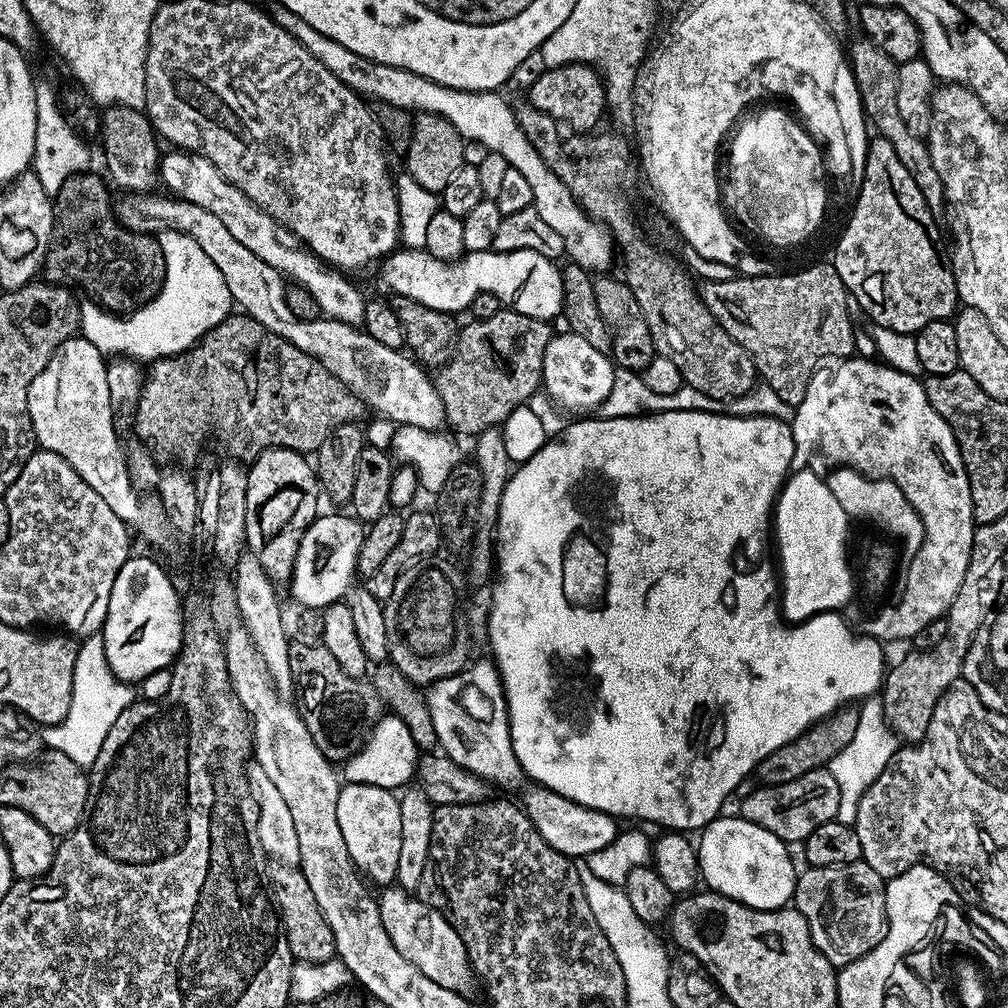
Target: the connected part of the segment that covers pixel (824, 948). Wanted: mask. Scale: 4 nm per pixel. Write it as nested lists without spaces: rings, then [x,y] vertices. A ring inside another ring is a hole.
[[[861,860],[846,867],[807,867],[797,875],[794,906],[810,926],[815,948],[835,968],[875,949],[886,934],[885,879]]]

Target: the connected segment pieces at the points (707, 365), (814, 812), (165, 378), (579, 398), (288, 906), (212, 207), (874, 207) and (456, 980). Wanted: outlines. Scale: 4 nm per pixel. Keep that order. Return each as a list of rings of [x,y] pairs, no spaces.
[[[544,132],[540,136],[540,140],[538,139],[538,144],[542,149],[544,161],[546,161],[548,167],[556,173],[556,177],[558,177],[558,179],[568,187],[570,194],[576,200],[576,203],[579,204],[580,207],[583,208],[593,220],[599,222],[605,229],[607,229],[607,231],[612,233],[612,239],[615,247],[618,249],[619,255],[620,252],[624,255],[624,273],[622,273],[622,279],[624,283],[630,286],[630,290],[634,294],[634,298],[638,298],[638,306],[642,306],[642,314],[646,320],[646,326],[650,328],[650,334],[652,335],[652,341],[654,342],[657,353],[665,356],[666,358],[670,358],[670,362],[674,362],[674,366],[678,366],[678,370],[682,374],[682,378],[684,379],[684,383],[687,387],[698,390],[702,394],[706,394],[715,400],[722,400],[725,402],[733,400],[735,396],[745,396],[747,392],[752,391],[752,389],[757,387],[758,384],[758,373],[756,367],[754,366],[754,362],[750,358],[750,354],[742,346],[738,346],[738,342],[734,342],[734,338],[730,338],[730,334],[726,334],[726,330],[722,330],[722,326],[718,326],[718,322],[714,318],[714,314],[710,314],[710,310],[706,310],[706,306],[702,302],[697,285],[695,283],[693,285],[691,284],[693,281],[690,279],[689,273],[685,271],[681,265],[680,269],[679,266],[676,265],[666,253],[659,252],[659,250],[656,249],[655,246],[652,245],[651,242],[648,241],[638,229],[636,229],[636,208],[632,205],[631,198],[628,197],[628,191],[630,191],[636,184],[636,168],[632,165],[632,152],[628,149],[627,142],[620,136],[611,136],[608,132],[602,133],[601,136],[596,135],[597,134],[584,134],[579,138],[572,138],[576,140],[563,140],[563,138],[556,132]]]
[[[819,768],[802,774],[802,778],[794,778],[794,782],[782,782],[782,786],[753,787],[751,794],[739,801],[739,816],[762,826],[762,830],[770,830],[770,834],[782,841],[803,842],[818,826],[836,819],[839,797],[838,782],[834,782],[832,771]]]
[[[229,314],[188,351],[151,361],[144,377],[144,389],[136,403],[134,427],[142,443],[153,453],[188,456],[198,451],[200,443],[220,424],[220,440],[228,451],[225,453],[233,460],[251,462],[266,448],[315,453],[332,428],[359,421],[363,412],[366,412],[363,401],[320,360],[272,333],[251,316]]]
[[[569,330],[562,331],[553,335],[552,341],[546,346],[546,354],[544,355],[544,378],[542,381],[543,391],[548,391],[548,396],[556,404],[561,404],[564,408],[576,412],[572,414],[588,414],[591,410],[599,409],[600,403],[606,398],[606,394],[610,394],[610,386],[614,386],[614,374],[616,368],[613,361],[609,359],[603,352],[599,352],[586,339],[580,338],[578,334]]]
[[[280,866],[270,880],[270,899],[278,909],[282,934],[292,951],[293,961],[305,964],[326,963],[336,956],[336,943],[330,926],[324,921],[322,910],[306,882],[303,872],[296,866]]]
[[[183,150],[168,151],[172,152],[165,151],[161,155],[158,180],[161,185],[164,183],[169,188],[167,191],[173,197],[194,202],[194,206],[202,206],[202,210],[210,210],[210,214],[215,214],[222,222],[222,226],[226,226],[226,230],[230,230],[230,235],[237,242],[242,242],[242,246],[246,246],[250,254],[258,254],[258,258],[262,258],[266,266],[274,266],[274,270],[278,270],[281,276],[293,285],[305,288],[314,298],[314,302],[318,302],[325,317],[355,326],[363,325],[366,296],[344,277],[347,275],[333,270],[320,257],[308,251],[289,228],[279,224],[254,201],[246,198],[246,194],[242,194],[242,190],[233,186],[207,158]]]
[[[873,135],[868,141],[868,157],[865,162],[865,176],[855,193],[856,205],[852,217],[836,244],[836,253],[830,261],[837,268],[842,282],[848,287],[848,295],[869,316],[873,325],[890,330],[915,334],[923,330],[931,320],[948,320],[957,311],[956,279],[952,273],[946,244],[940,241],[940,228],[937,217],[926,206],[922,190],[914,186],[910,170],[902,166],[894,146],[886,138]]]
[[[388,886],[378,896],[378,907],[382,926],[398,954],[406,962],[413,964],[426,978],[438,982],[446,990],[454,990],[461,994],[467,993],[468,983],[474,980],[472,965],[468,963],[468,951],[458,934],[431,903],[423,904],[420,900],[412,900],[409,893],[399,886]]]

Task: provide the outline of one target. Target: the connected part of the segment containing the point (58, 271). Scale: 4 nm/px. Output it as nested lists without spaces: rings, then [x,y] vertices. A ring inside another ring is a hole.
[[[93,172],[74,174],[51,197],[53,230],[42,276],[47,283],[84,291],[89,301],[120,316],[136,311],[158,293],[158,281],[164,275],[164,255],[155,235],[132,232],[116,219],[113,197],[108,197],[109,185]]]

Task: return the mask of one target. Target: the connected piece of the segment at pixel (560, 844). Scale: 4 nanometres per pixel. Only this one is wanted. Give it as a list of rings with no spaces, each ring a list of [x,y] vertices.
[[[475,659],[458,675],[429,685],[424,695],[433,719],[437,745],[443,755],[486,782],[497,782],[502,788],[518,790],[525,784],[527,787],[520,794],[520,806],[539,836],[552,849],[571,860],[579,860],[604,849],[619,835],[620,826],[617,826],[615,817],[562,798],[556,791],[534,782],[527,783],[527,776],[512,750],[503,680],[491,659]]]

